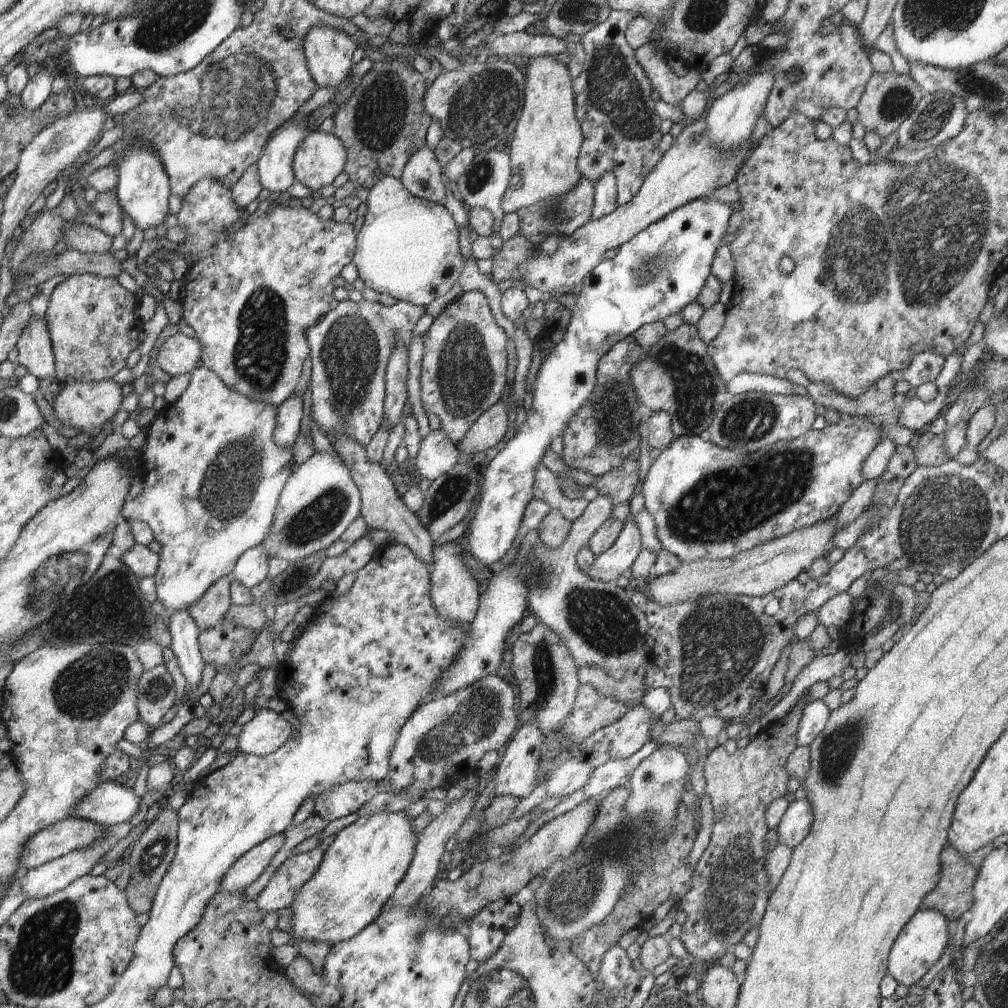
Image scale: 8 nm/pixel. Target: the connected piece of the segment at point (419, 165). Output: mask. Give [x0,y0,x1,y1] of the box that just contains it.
[401,146,447,205]

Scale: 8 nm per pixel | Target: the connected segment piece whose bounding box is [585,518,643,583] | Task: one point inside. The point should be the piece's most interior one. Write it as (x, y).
(609, 566)

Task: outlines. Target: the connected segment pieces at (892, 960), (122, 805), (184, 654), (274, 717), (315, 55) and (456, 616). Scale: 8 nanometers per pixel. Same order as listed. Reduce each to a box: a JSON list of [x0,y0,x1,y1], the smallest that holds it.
[[887,909,948,986],[76,781,141,828],[167,611,205,692],[238,708,293,756],[304,27,362,88],[430,541,479,627]]

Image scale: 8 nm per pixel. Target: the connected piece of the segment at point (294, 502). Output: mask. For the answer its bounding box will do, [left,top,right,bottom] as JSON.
[261,452,361,564]

